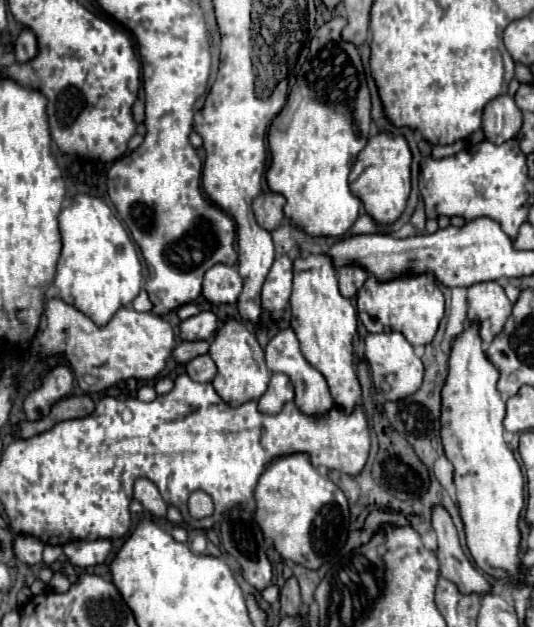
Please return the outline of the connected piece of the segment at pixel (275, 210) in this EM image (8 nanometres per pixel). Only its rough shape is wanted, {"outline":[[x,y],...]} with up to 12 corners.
{"outline":[[274,192],[252,202],[256,222],[272,232],[286,200]]}

